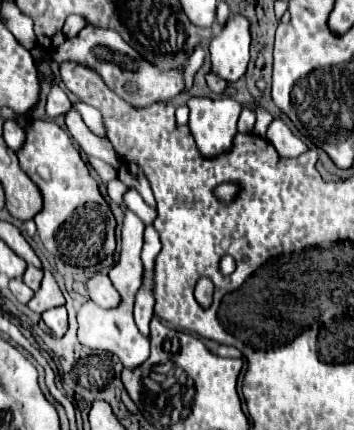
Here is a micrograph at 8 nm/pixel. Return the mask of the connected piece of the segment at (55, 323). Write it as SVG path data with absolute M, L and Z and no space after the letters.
M65 306L61 308L51 308L47 312L41 314L43 316L43 322L57 334L57 336L63 336L67 332L67 310Z

